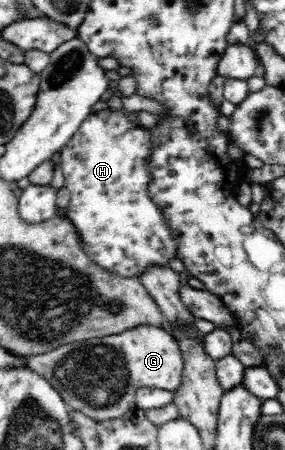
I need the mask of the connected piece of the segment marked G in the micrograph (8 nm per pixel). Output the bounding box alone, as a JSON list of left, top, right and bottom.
[26,325,183,421]

